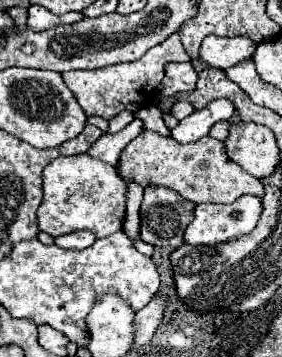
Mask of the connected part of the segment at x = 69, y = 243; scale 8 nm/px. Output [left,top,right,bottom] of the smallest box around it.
[56,230,96,250]

